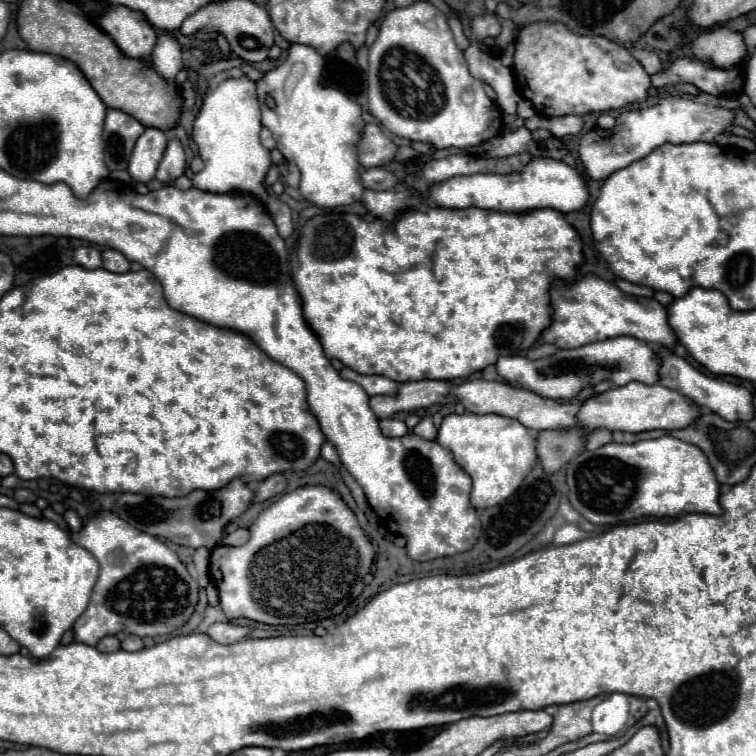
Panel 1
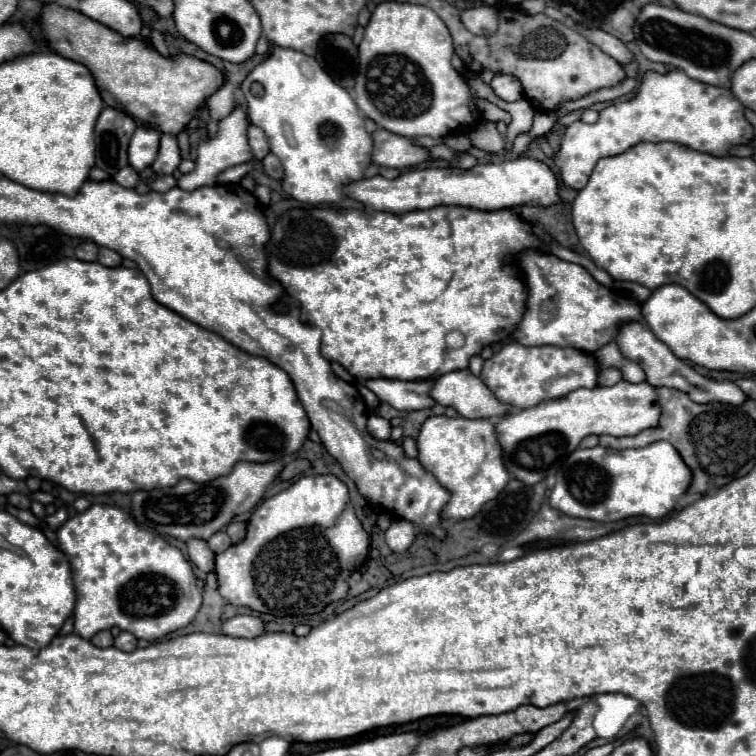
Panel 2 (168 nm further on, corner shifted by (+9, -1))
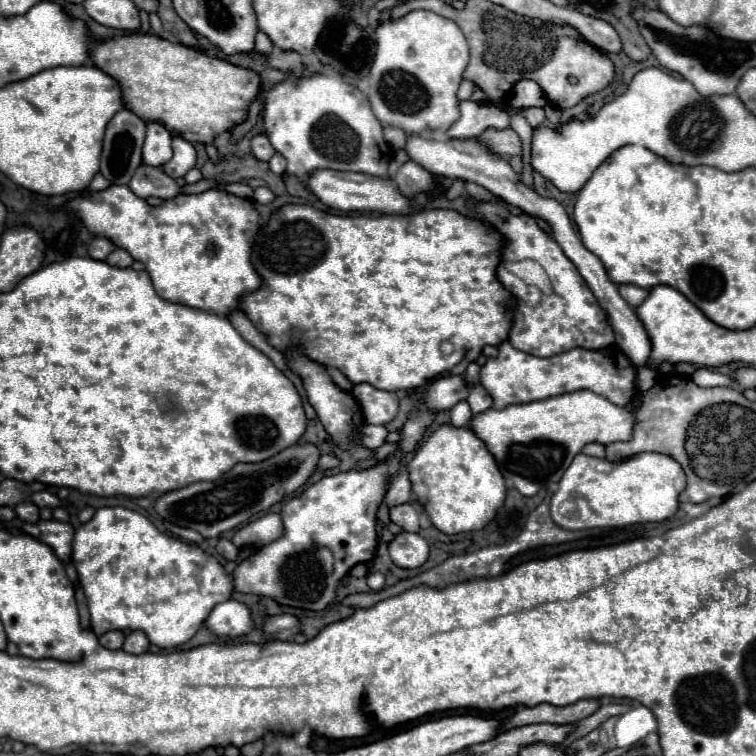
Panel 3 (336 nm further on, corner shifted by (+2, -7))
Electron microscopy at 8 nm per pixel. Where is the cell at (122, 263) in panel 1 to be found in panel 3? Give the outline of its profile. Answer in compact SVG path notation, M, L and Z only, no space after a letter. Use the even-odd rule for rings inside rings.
M114 249L114 251L108 255L108 259L106 259L108 265L116 265L116 267L130 267L132 261L134 261L134 259L132 259L130 253L124 251L124 249Z

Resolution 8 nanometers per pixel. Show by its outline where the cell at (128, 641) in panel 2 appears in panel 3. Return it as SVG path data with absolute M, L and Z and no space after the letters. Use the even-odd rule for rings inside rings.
M132 631L126 641L124 641L124 651L126 653L132 653L132 655L140 655L140 653L146 653L150 647L148 643L148 637L142 633L142 631Z

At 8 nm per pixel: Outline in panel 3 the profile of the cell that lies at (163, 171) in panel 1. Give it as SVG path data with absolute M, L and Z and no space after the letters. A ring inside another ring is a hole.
M182 137L172 139L174 157L164 165L164 173L168 173L172 179L184 177L196 163L196 151L190 141L184 141Z

